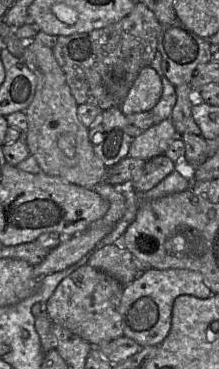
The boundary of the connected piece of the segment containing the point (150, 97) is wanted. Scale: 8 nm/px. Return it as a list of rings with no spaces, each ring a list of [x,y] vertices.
[[[150,66],[140,70],[119,109],[126,116],[132,113],[151,111],[162,95],[162,80]]]

